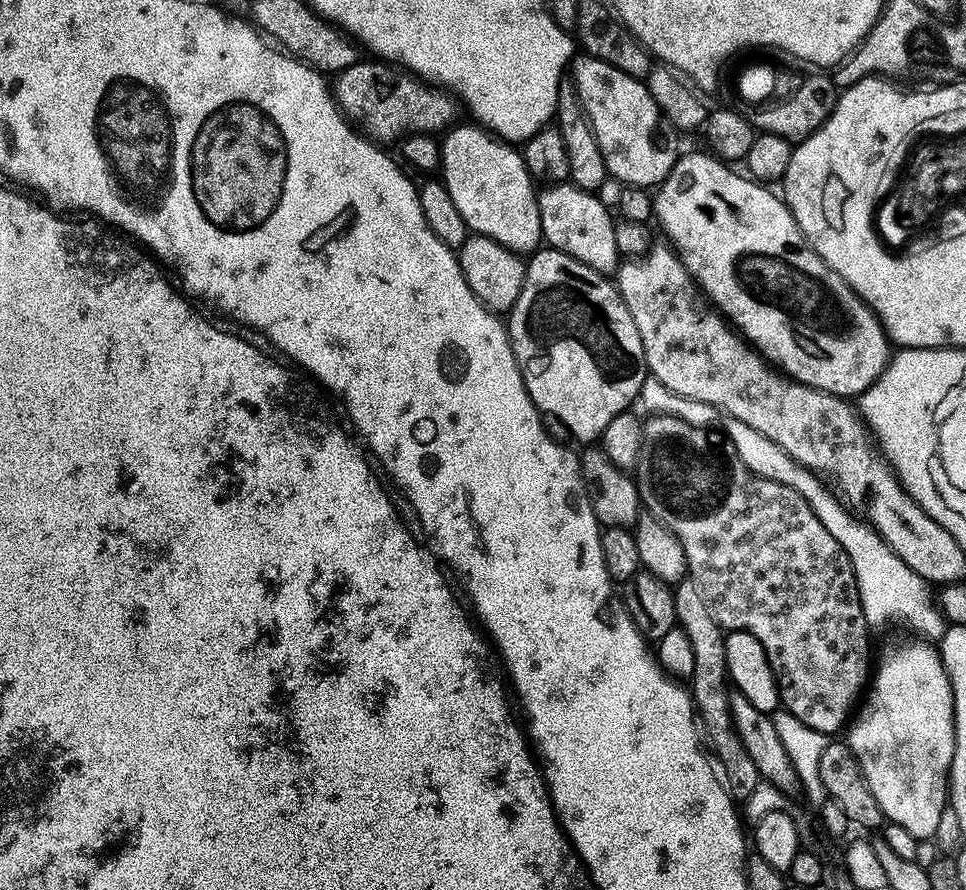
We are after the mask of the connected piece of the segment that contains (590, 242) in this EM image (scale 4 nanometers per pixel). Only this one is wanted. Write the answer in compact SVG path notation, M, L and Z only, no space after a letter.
M571 182L545 187L538 196L542 234L547 247L570 254L578 262L590 266L590 270L612 274L622 263L616 241L617 221L612 220L600 198L597 193L582 190Z

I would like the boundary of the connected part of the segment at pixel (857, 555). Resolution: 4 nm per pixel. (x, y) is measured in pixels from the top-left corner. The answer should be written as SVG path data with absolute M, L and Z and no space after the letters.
M805 467L801 472L780 472L780 483L790 486L806 500L810 510L818 516L818 522L826 526L826 530L840 543L842 550L850 558L868 625L876 629L891 620L905 620L910 627L917 628L920 632L926 631L928 620L938 616L937 609L933 605L932 609L924 601L930 591L929 585L917 572L910 570L910 566L906 566L906 562L898 558L898 554L894 554L891 546L877 536L875 528L838 502L837 493L831 487L824 488L825 481Z

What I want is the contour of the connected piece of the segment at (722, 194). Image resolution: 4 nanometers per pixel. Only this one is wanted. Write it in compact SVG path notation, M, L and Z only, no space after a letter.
M707 151L688 152L677 159L676 164L670 170L661 184L654 192L654 220L660 223L660 228L665 232L667 243L673 252L679 256L680 261L693 280L696 281L701 292L710 301L713 309L723 316L728 324L732 326L768 362L775 366L784 376L796 381L797 384L808 390L817 392L829 392L830 395L841 396L843 398L856 398L860 393L865 392L871 384L877 380L884 372L884 367L888 365L890 359L890 341L884 325L875 312L860 299L860 296L853 291L852 287L840 277L837 272L826 266L822 258L812 248L805 246L806 241L800 232L798 222L792 216L792 211L784 203L779 195L772 193L771 187L765 186L747 175L735 172L735 167L729 166L725 161L716 159Z

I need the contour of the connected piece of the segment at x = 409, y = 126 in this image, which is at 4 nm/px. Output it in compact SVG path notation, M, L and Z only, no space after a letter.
M358 62L339 73L335 79L340 83L340 88L334 93L337 105L350 113L353 125L364 120L362 132L369 140L389 146L395 140L400 142L413 134L443 133L453 123L451 120L456 116L457 101L447 91L429 86L425 81L405 74L387 62L372 63L376 64Z

